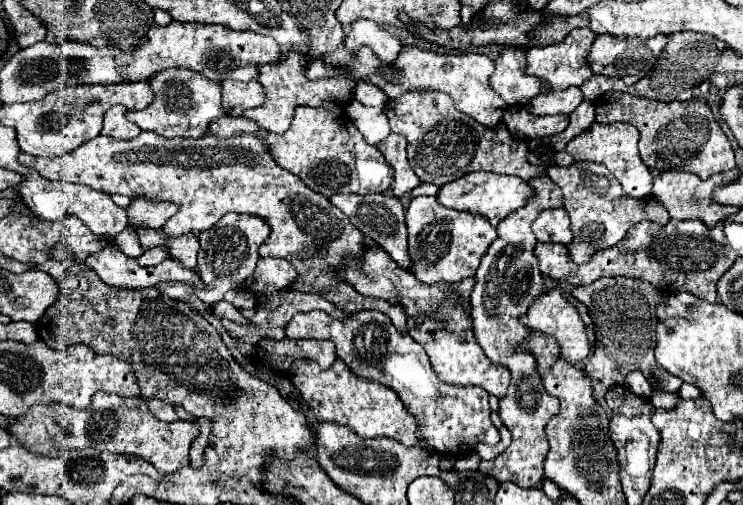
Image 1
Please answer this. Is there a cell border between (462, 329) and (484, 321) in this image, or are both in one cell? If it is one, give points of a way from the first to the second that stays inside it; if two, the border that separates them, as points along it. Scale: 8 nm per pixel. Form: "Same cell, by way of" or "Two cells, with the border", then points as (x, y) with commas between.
Two cells, with the border (468, 305), (471, 310), (474, 337), (484, 350), (486, 357), (495, 364), (507, 367), (511, 373), (507, 395), (499, 400)

